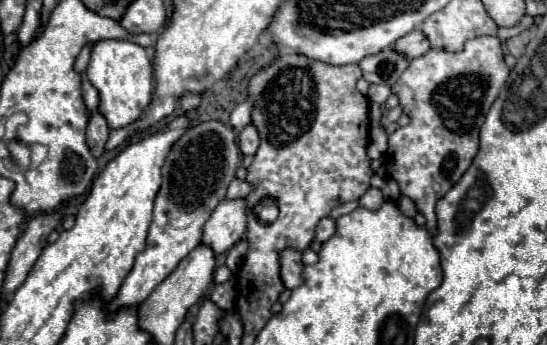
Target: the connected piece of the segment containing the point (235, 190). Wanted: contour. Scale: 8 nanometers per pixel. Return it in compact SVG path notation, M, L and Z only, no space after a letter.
M231 181L227 187L227 199L243 199L251 191L251 185L247 181Z

